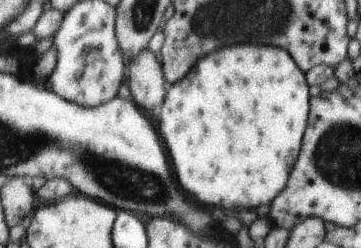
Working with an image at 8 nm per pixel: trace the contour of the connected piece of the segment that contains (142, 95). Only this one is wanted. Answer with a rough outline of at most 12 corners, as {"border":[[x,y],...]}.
{"border":[[146,48],[128,63],[129,87],[137,105],[163,104],[164,76]]}

